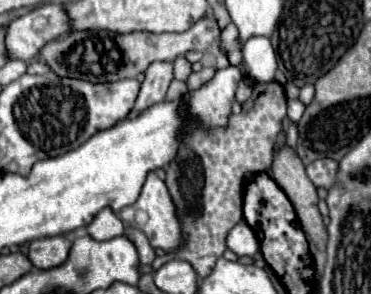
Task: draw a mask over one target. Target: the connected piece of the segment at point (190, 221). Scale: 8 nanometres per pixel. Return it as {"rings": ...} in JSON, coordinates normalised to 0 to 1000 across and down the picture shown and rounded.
{"rings":[[[749,279],[722,286],[690,286],[679,306],[679,333],[652,354],[647,388],[625,388],[609,435],[588,442],[550,442],[534,408],[501,408],[496,422],[496,469],[480,503],[474,544],[447,571],[447,633],[458,646],[458,667],[474,694],[474,728],[496,762],[496,782],[507,789],[507,830],[480,864],[447,864],[437,878],[420,878],[410,891],[410,918],[426,918],[442,891],[464,878],[491,878],[523,905],[534,939],[561,939],[582,898],[588,878],[609,857],[609,803],[615,789],[658,748],[658,639],[674,619],[679,599],[722,585],[739,544],[739,497],[760,435],[760,408],[771,401],[771,327],[765,299]]]}

